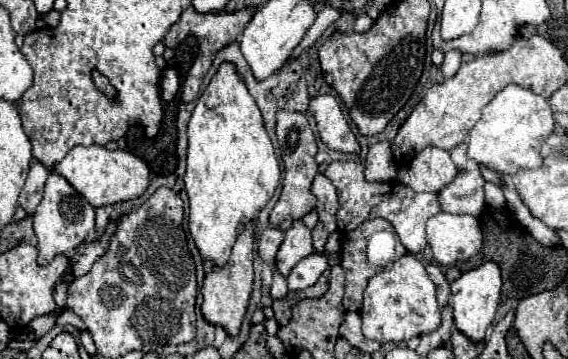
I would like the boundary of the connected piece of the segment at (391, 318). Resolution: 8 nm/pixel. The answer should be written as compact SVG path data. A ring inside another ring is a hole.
M405 254L397 262L393 262L391 270L383 268L377 276L369 280L365 290L363 308L363 336L369 340L385 342L407 342L415 336L429 334L441 324L441 308L435 298L435 286L425 272L425 266L413 258L413 254Z

